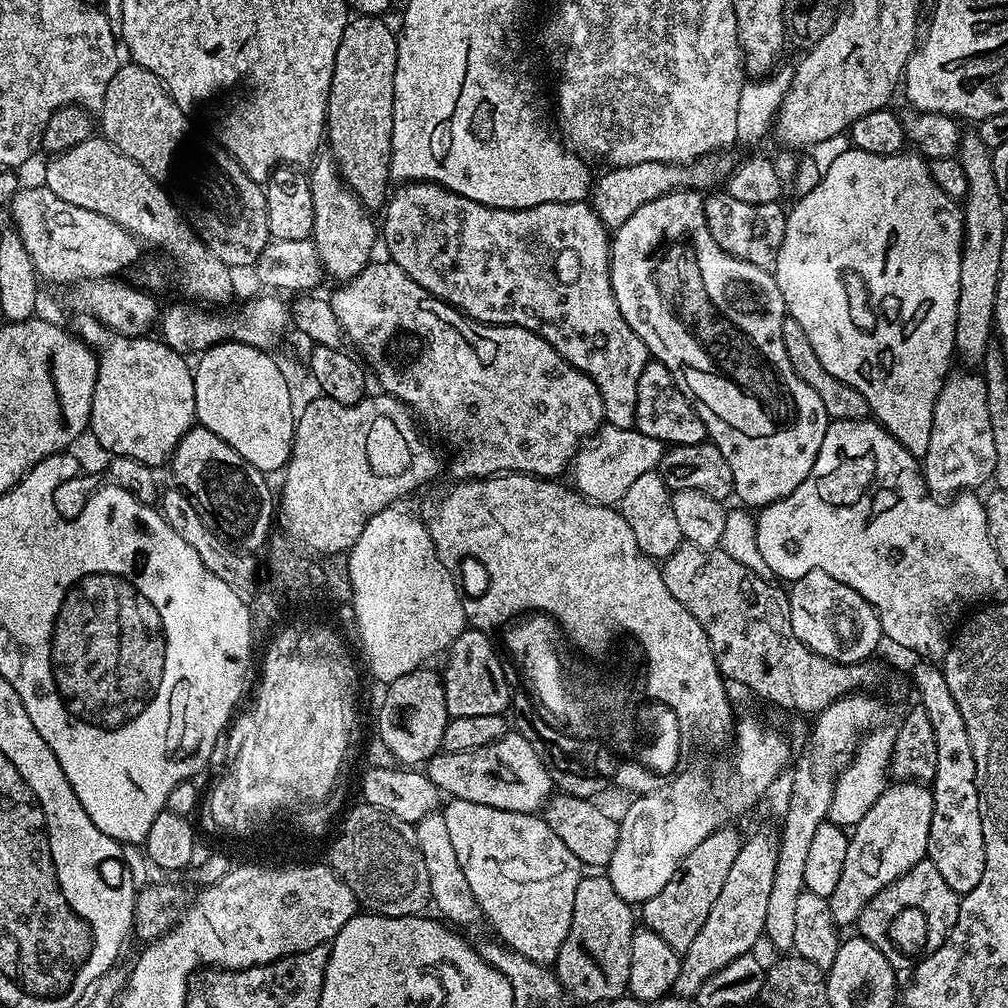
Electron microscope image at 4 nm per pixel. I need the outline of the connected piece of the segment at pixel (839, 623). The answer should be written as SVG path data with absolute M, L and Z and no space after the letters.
M814 570L791 585L788 592L790 606L790 626L797 638L812 652L822 658L833 660L838 664L859 664L867 661L868 656L882 641L880 616L858 594L858 590L850 590L846 582L838 582L838 578L830 578L822 570Z

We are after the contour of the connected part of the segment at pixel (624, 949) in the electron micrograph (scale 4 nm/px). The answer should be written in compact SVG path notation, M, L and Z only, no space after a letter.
M588 874L578 882L578 891L574 894L574 914L570 918L570 930L566 934L566 942L562 942L562 950L558 950L554 961L556 979L564 987L565 993L572 996L580 1004L596 1004L621 999L627 993L630 978L630 946L632 933L636 931L637 921L632 921L633 905L627 904L614 890L607 875Z

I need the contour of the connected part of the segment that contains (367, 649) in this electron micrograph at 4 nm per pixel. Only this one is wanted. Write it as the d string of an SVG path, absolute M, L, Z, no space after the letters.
M400 506L383 508L378 514L374 514L374 518L370 518L370 522L366 522L366 530L362 530L362 534L358 538L358 542L354 542L354 546L347 553L348 558L348 577L352 583L352 598L350 601L350 609L356 615L356 628L360 631L360 644L364 647L364 656L368 659L368 668L383 682L391 682L402 678L402 674L410 674L416 668L421 667L431 656L436 656L451 648L459 636L466 630L466 617L464 615L464 601L462 592L456 589L456 580L453 573L438 558L434 542L428 533L427 523L423 519L419 520L416 516L411 516L408 512L403 512Z

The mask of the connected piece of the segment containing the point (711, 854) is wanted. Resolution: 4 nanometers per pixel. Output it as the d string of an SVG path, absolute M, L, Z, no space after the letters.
M725 826L710 834L706 842L694 846L694 850L690 850L690 854L682 858L674 878L670 878L670 882L666 882L666 886L662 886L662 890L658 890L654 898L643 904L643 927L654 930L654 934L658 934L658 938L662 938L662 942L666 942L666 946L670 946L675 952L684 953L690 942L694 942L698 930L702 930L711 908L714 907L714 901L722 891L722 882L726 882L726 874L730 874L730 866L734 866L734 858L738 858L741 843L742 835L740 836L739 830Z

